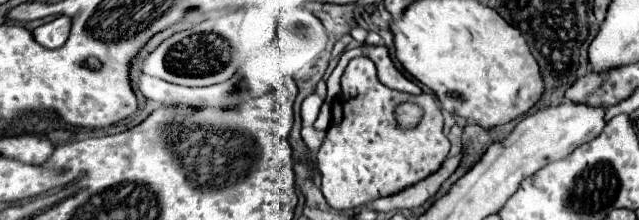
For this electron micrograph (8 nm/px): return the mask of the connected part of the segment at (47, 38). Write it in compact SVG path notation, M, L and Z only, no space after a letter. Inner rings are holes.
M59 16L59 18L55 18L55 20L51 20L51 22L35 28L33 36L45 48L59 48L69 38L71 26L72 20L70 20L69 16Z

